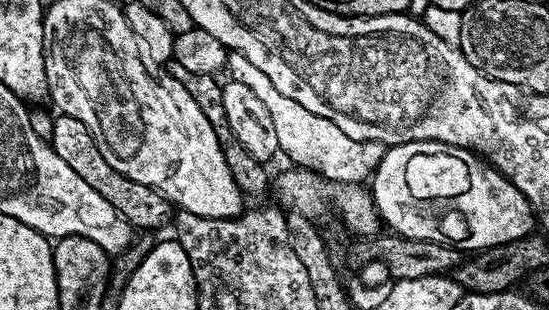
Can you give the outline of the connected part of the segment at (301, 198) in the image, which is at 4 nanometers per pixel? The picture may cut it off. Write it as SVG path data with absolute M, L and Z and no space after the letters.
M290 169L279 180L274 180L273 187L279 190L278 202L284 208L290 209L292 212L305 215L312 221L319 221L319 218L326 213L327 210L336 211L339 219L355 234L355 237L371 237L380 230L381 220L375 202L371 196L370 190L362 183L334 183L328 179L324 179L315 171L306 169Z

